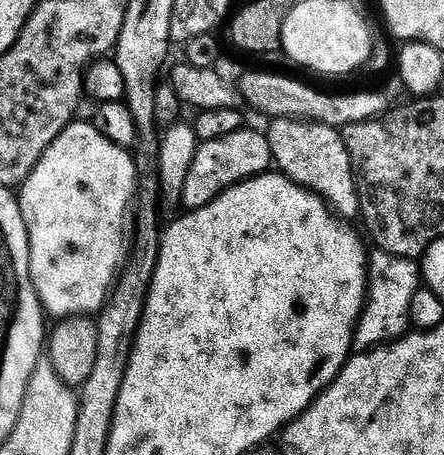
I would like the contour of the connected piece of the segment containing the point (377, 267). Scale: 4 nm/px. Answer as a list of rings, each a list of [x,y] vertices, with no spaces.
[[[381,250],[369,253],[365,265],[365,295],[358,324],[354,327],[355,353],[369,352],[384,344],[401,340],[411,331],[412,297],[420,287],[420,268],[413,260],[405,260]]]

